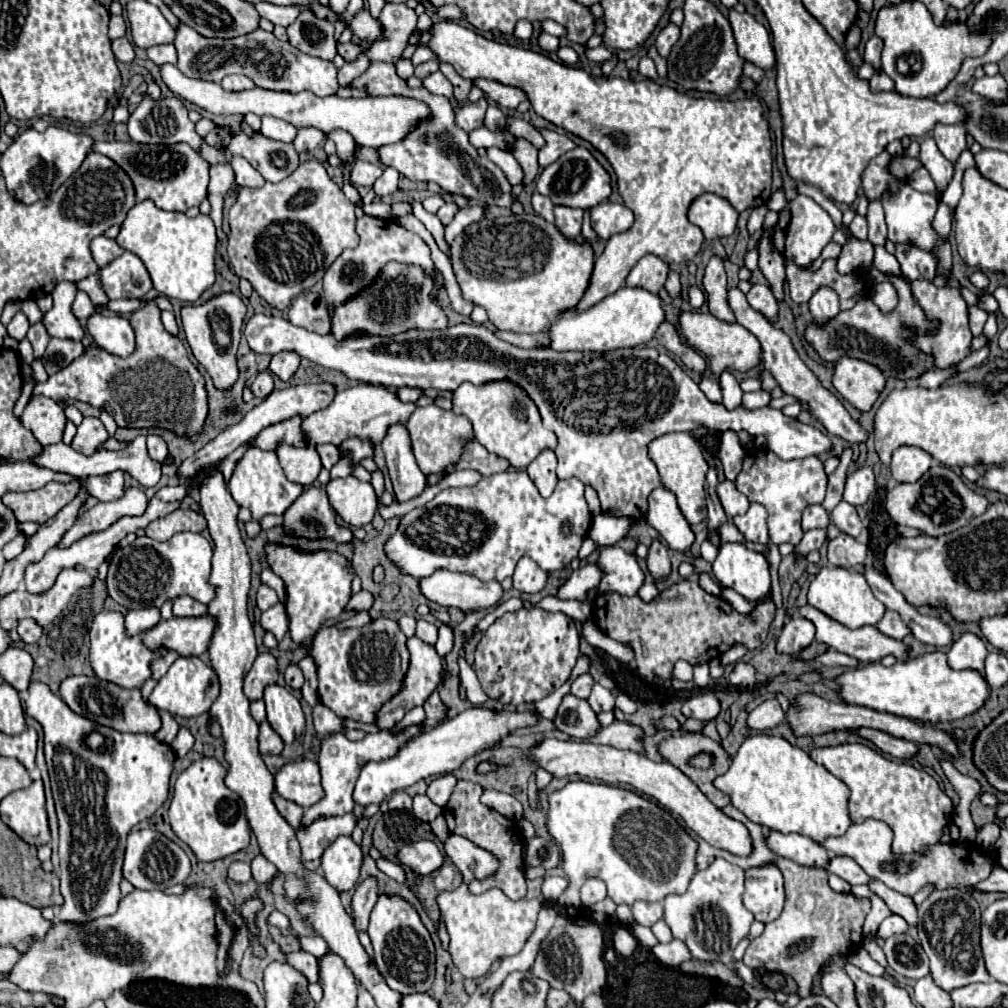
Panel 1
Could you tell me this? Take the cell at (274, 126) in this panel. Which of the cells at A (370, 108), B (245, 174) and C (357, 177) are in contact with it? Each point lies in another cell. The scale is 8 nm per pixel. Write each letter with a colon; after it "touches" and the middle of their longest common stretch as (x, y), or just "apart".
A: touches (282, 119)
B: apart
C: apart

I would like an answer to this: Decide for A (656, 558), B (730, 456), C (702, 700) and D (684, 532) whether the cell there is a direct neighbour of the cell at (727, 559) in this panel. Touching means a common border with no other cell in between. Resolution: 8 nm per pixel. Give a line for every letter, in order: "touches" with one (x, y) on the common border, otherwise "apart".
A: apart
B: apart
C: apart
D: apart

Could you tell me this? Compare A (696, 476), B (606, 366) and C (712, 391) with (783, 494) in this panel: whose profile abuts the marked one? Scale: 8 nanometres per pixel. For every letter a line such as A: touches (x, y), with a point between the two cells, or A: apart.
A: apart
B: touches (789, 460)
C: apart

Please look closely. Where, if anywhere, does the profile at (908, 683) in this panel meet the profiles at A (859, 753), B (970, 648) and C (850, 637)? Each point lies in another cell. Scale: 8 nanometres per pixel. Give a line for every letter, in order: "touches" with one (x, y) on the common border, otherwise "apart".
A: apart
B: touches (961, 669)
C: touches (902, 659)

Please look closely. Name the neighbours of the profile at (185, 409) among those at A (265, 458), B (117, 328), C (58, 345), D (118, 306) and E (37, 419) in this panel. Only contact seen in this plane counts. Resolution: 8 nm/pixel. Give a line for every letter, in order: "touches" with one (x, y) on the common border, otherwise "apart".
A: apart
B: touches (134, 343)
C: touches (68, 364)
D: touches (135, 309)
E: touches (46, 396)

